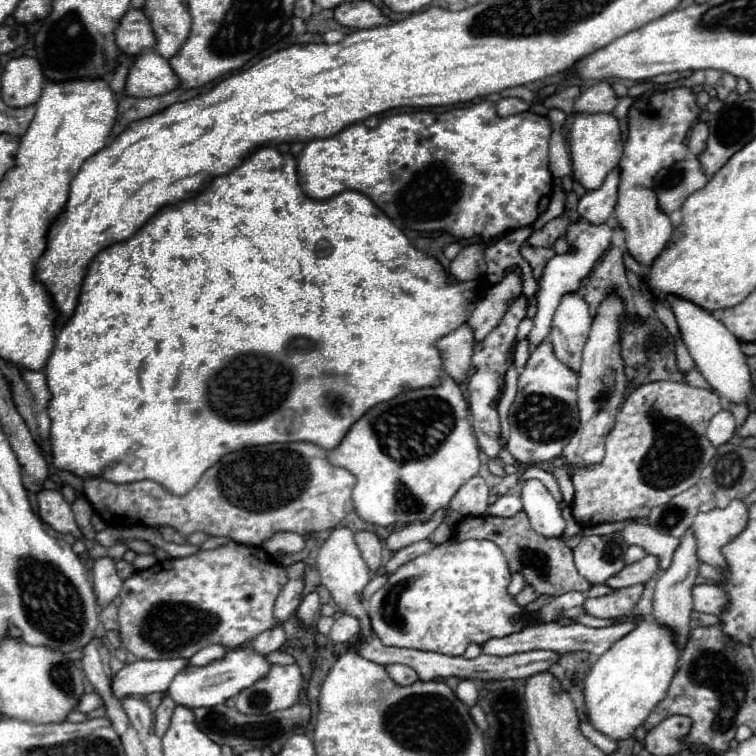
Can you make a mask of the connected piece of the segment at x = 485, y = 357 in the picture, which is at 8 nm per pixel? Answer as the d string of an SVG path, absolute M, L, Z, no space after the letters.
M524 294L522 298L514 298L514 302L510 302L510 310L506 310L506 314L502 316L502 322L480 344L474 346L474 354L472 354L474 374L466 382L470 392L470 420L472 420L472 430L476 434L478 446L488 458L496 458L500 450L500 420L498 420L498 408L494 404L498 402L498 396L504 388L506 370L510 366L508 354L516 350L518 324L526 318L526 306L528 306L528 300Z

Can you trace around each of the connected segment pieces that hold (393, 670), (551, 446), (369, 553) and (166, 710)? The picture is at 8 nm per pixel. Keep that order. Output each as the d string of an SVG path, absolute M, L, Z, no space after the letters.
M390 664L386 666L386 672L400 686L408 686L418 680L418 674L410 666L404 666L404 664Z
M542 342L532 348L532 354L518 378L518 396L510 406L510 454L522 464L546 462L558 458L562 448L574 436L578 428L578 406L576 406L576 384L578 374L560 362L550 342Z
M372 530L356 532L356 544L368 564L370 570L378 570L382 566L382 540Z
M164 696L162 704L160 704L158 710L156 710L156 722L154 722L154 732L156 732L156 736L166 734L166 730L168 730L168 726L170 726L170 716L172 716L172 710L174 710L174 708L176 708L176 702L174 702L172 698Z

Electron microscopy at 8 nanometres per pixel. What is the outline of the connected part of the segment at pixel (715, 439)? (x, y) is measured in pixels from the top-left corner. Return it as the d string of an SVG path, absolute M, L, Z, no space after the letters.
M720 410L708 424L708 430L706 430L706 436L710 438L710 442L714 446L720 446L720 444L726 444L732 434L734 434L734 416L728 412L728 410Z

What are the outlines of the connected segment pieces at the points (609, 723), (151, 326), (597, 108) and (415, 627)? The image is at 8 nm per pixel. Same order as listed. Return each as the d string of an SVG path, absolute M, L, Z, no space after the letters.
M642 620L630 634L626 634L610 650L606 650L588 670L584 678L584 702L588 708L586 714L588 722L614 742L630 738L634 730L648 718L654 706L666 696L666 690L678 666L678 658L680 658L680 650L674 644L672 632L652 620Z
M262 146L230 174L214 178L206 192L162 208L132 238L112 244L94 256L84 277L74 316L58 332L54 352L44 370L52 392L48 404L52 418L52 464L76 476L100 476L110 482L148 478L162 484L168 492L182 496L224 454L246 446L300 440L332 450L348 428L372 406L404 390L438 384L442 360L434 342L460 328L480 298L478 282L448 284L444 268L434 258L416 250L368 196L356 190L344 190L328 200L312 200L298 184L296 158L290 152L282 154L276 148Z
M598 82L590 86L574 104L576 114L598 114L598 112L612 112L618 104L618 96L614 94L608 82Z
M464 540L464 542L444 542L442 546L434 546L428 554L422 554L414 560L410 560L408 564L404 564L396 574L392 574L388 578L388 582L366 602L366 610L368 610L368 618L370 618L370 624L372 624L372 630L374 634L382 640L382 644L386 646L398 646L398 648L414 648L414 650L430 650L430 652L440 652L440 654L448 654L448 656L462 656L466 646L470 642L476 642L476 644L484 644L486 640L490 638L502 638L502 636L508 636L512 632L518 632L526 626L524 622L524 616L522 616L522 608L514 602L514 598L506 592L506 586L510 582L510 570L508 570L508 564L506 564L506 558L502 554L502 550L490 542L490 540Z

